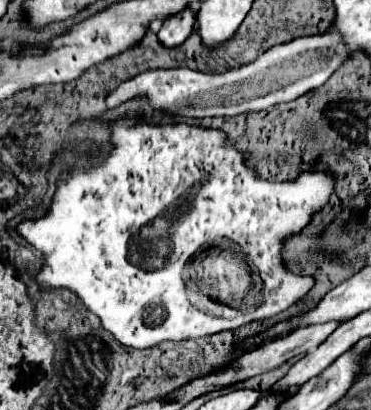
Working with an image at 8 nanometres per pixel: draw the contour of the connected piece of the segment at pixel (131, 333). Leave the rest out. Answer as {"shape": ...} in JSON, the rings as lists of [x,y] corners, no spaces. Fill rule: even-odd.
{"shape":[[[125,117],[113,122],[112,132],[110,149],[105,155],[91,158],[84,169],[68,168],[69,178],[58,181],[55,203],[49,213],[53,217],[47,215],[39,221],[25,221],[19,225],[19,233],[43,253],[45,265],[37,275],[43,289],[71,289],[119,343],[133,349],[147,349],[161,341],[205,337],[225,329],[237,329],[249,321],[263,321],[285,311],[309,293],[313,279],[293,275],[281,265],[283,239],[299,233],[311,221],[311,215],[329,203],[329,195],[333,193],[329,173],[307,171],[293,183],[273,183],[277,185],[277,191],[265,191],[265,183],[269,181],[261,181],[243,165],[243,155],[225,143],[225,133],[221,129],[185,123],[147,125],[145,118]],[[209,237],[211,243],[229,239],[241,247],[247,265],[253,273],[257,271],[263,281],[261,293],[265,293],[265,303],[233,319],[207,315],[191,305],[182,277],[183,268],[197,251],[207,247],[209,241],[205,239]],[[157,249],[161,249],[161,259],[157,259]]]}

